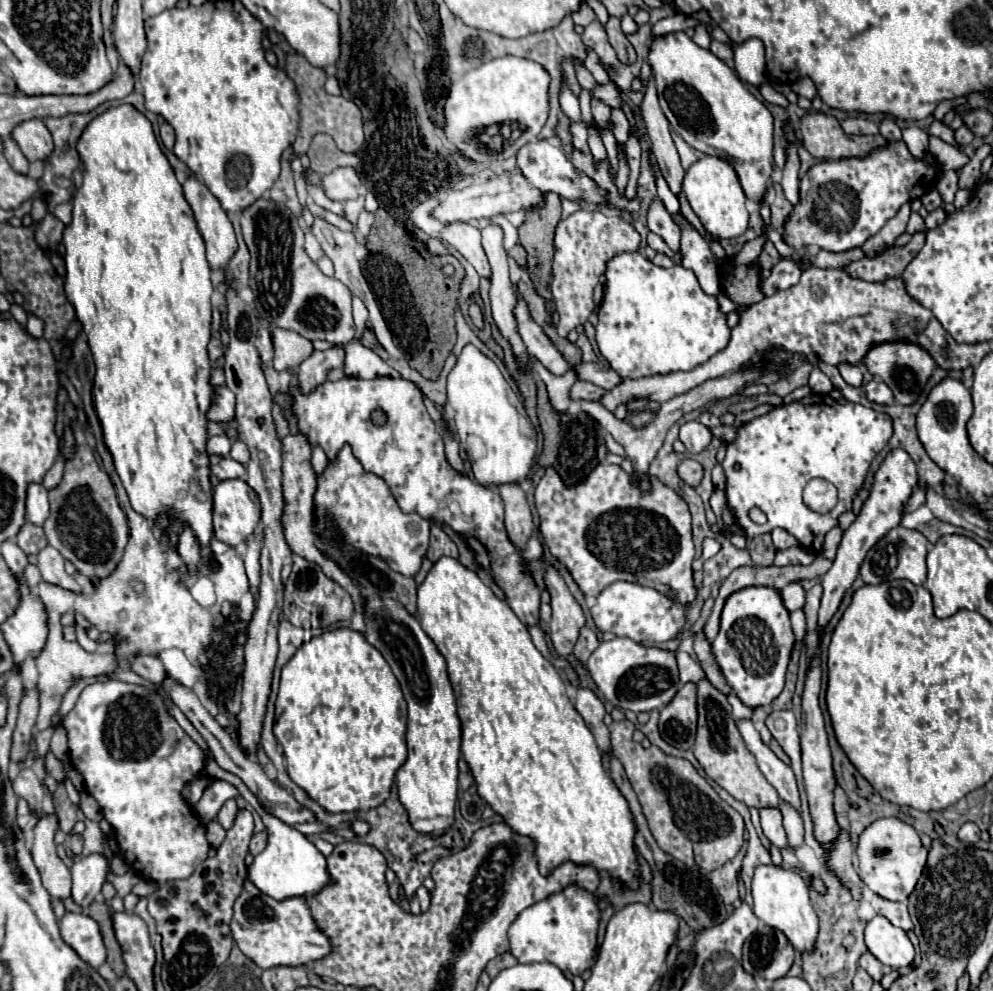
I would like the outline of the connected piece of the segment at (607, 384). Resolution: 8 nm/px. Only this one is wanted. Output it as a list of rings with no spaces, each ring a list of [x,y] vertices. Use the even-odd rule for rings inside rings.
[[[582,362],[582,364],[576,364],[574,368],[578,370],[580,380],[588,380],[596,386],[606,388],[606,390],[612,390],[614,386],[618,386],[622,382],[622,378],[612,368],[600,364],[600,362],[596,362],[596,364],[584,364]]]

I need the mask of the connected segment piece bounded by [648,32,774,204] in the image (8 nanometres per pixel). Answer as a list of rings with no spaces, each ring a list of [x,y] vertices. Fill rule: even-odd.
[[[672,32],[656,38],[648,54],[658,88],[660,108],[668,118],[672,132],[702,154],[728,160],[746,192],[760,204],[768,194],[772,160],[772,114],[768,108],[738,80],[734,70],[716,58],[710,50],[694,44],[684,32]]]

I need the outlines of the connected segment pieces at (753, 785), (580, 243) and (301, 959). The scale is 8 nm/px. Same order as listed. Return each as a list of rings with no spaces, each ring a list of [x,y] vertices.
[[[708,680],[698,682],[698,734],[696,734],[696,744],[694,744],[694,756],[704,768],[704,772],[718,786],[722,786],[732,798],[744,802],[748,808],[756,808],[756,810],[778,808],[780,796],[760,774],[752,754],[748,754],[744,740],[740,738],[740,732],[736,730],[732,708],[726,696],[720,690],[716,690]]]
[[[582,208],[560,220],[554,236],[554,264],[552,264],[552,296],[558,308],[556,332],[566,338],[570,330],[584,326],[588,316],[594,312],[594,286],[604,276],[604,266],[608,258],[620,252],[636,252],[640,244],[640,234],[634,230],[632,222],[610,210],[590,210]]]
[[[248,880],[244,882],[244,890],[234,904],[230,926],[236,946],[260,968],[306,966],[326,958],[332,952],[328,936],[316,926],[304,896],[292,896],[278,902],[256,890],[256,886],[252,886]]]

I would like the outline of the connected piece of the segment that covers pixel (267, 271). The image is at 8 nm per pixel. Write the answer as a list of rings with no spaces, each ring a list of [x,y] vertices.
[[[258,198],[254,204],[244,208],[240,212],[240,224],[242,234],[246,240],[246,246],[250,250],[250,288],[254,292],[256,312],[268,320],[270,324],[276,324],[278,328],[298,332],[300,336],[308,340],[328,340],[346,344],[354,338],[354,320],[352,320],[352,308],[350,290],[336,278],[324,276],[318,266],[308,258],[304,252],[304,232],[296,220],[296,216],[284,206],[268,198]]]

